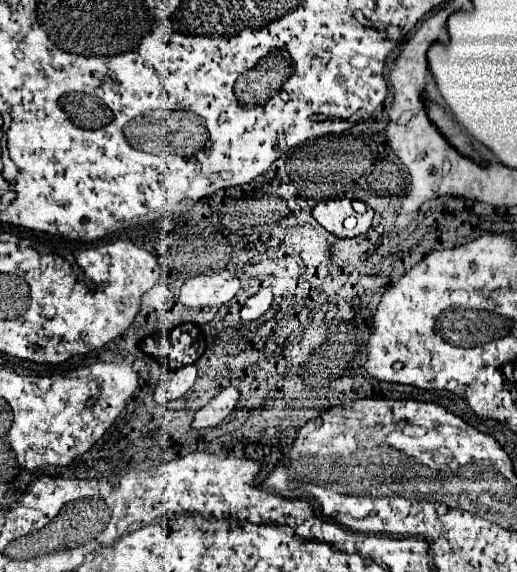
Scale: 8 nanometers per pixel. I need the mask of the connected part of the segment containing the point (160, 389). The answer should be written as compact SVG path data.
M186 365L174 373L166 373L166 377L158 383L154 399L162 405L168 405L174 399L180 399L186 395L186 391L194 385L196 381L196 367Z

